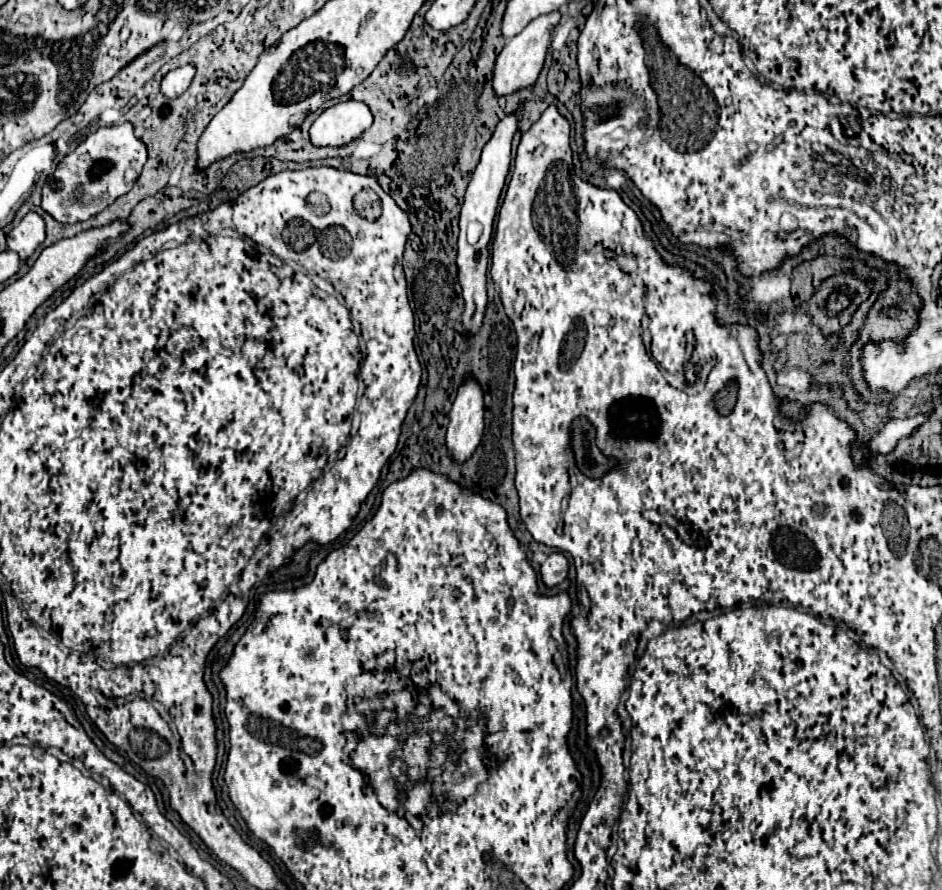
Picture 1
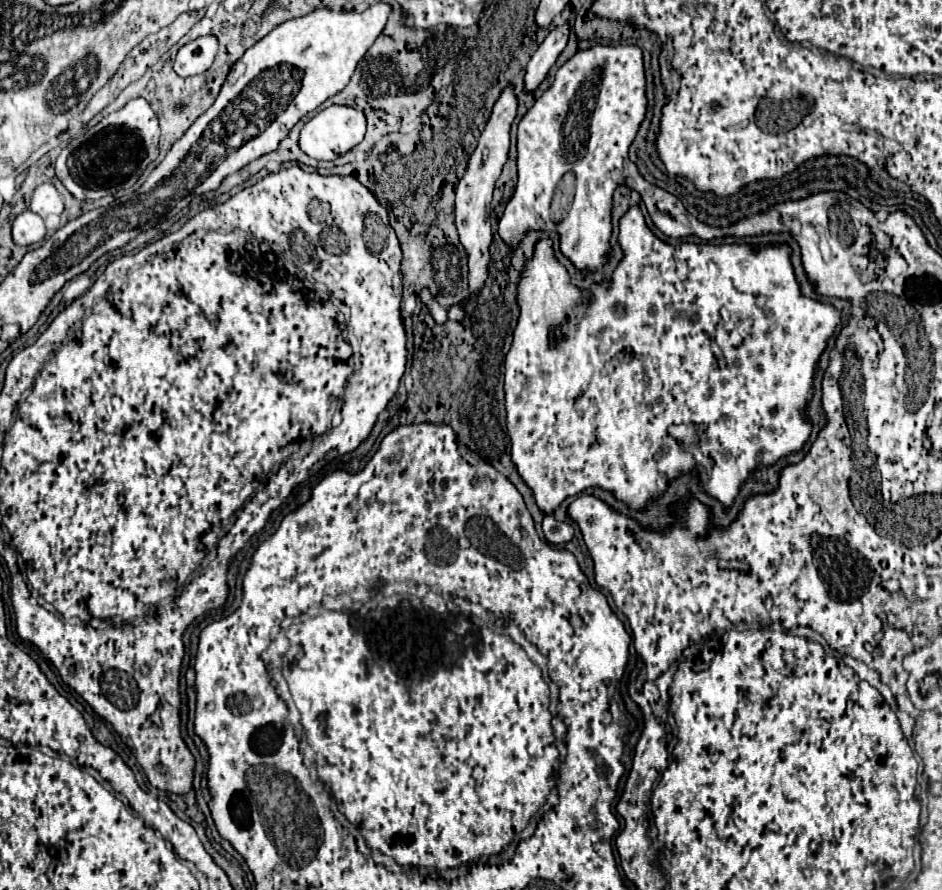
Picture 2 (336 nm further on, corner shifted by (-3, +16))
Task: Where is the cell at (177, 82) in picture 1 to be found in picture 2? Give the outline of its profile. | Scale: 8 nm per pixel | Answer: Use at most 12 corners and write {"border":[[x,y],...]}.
{"border":[[215,36],[197,38],[177,52],[173,70],[203,74],[217,54]]}

